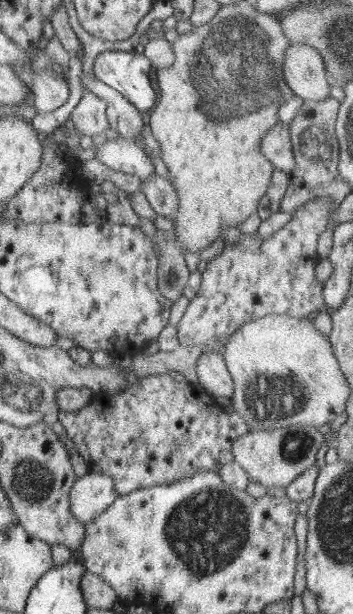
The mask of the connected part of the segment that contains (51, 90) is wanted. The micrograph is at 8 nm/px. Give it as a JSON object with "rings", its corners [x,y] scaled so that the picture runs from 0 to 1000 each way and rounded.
{"rings":[[[99,114],[96,119],[85,145],[96,153],[91,166],[105,184],[156,181],[190,168],[195,138],[167,121],[150,114]]]}

